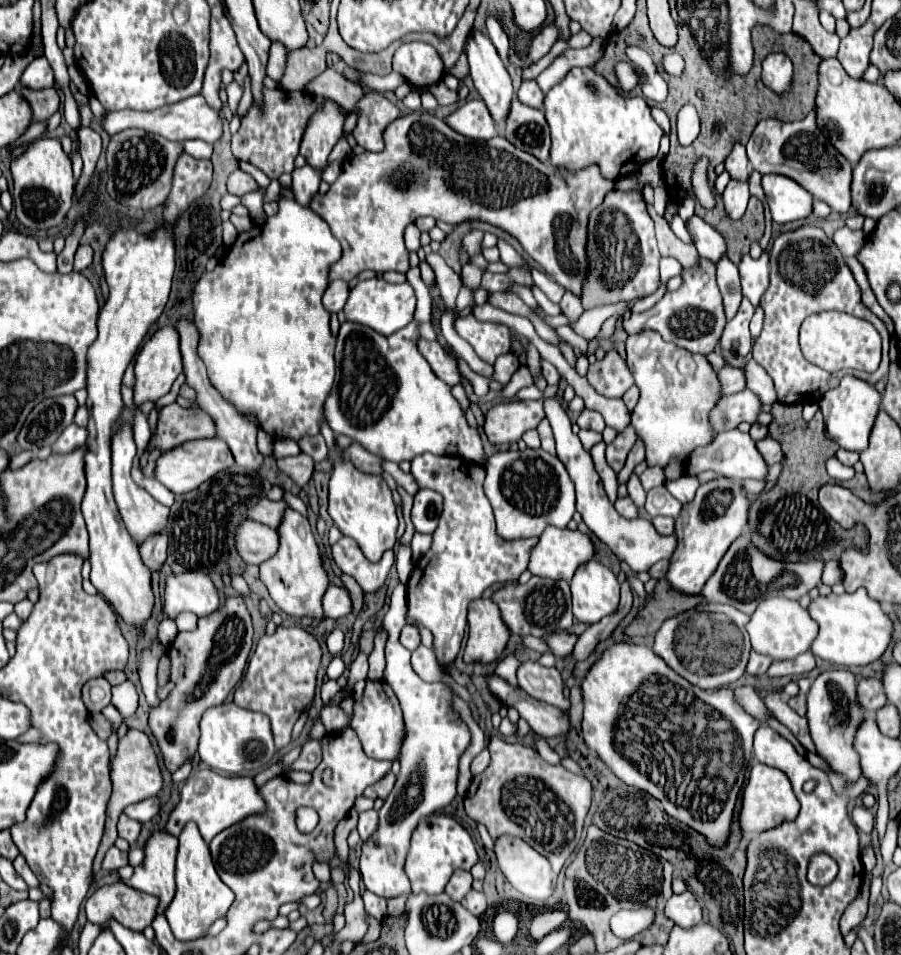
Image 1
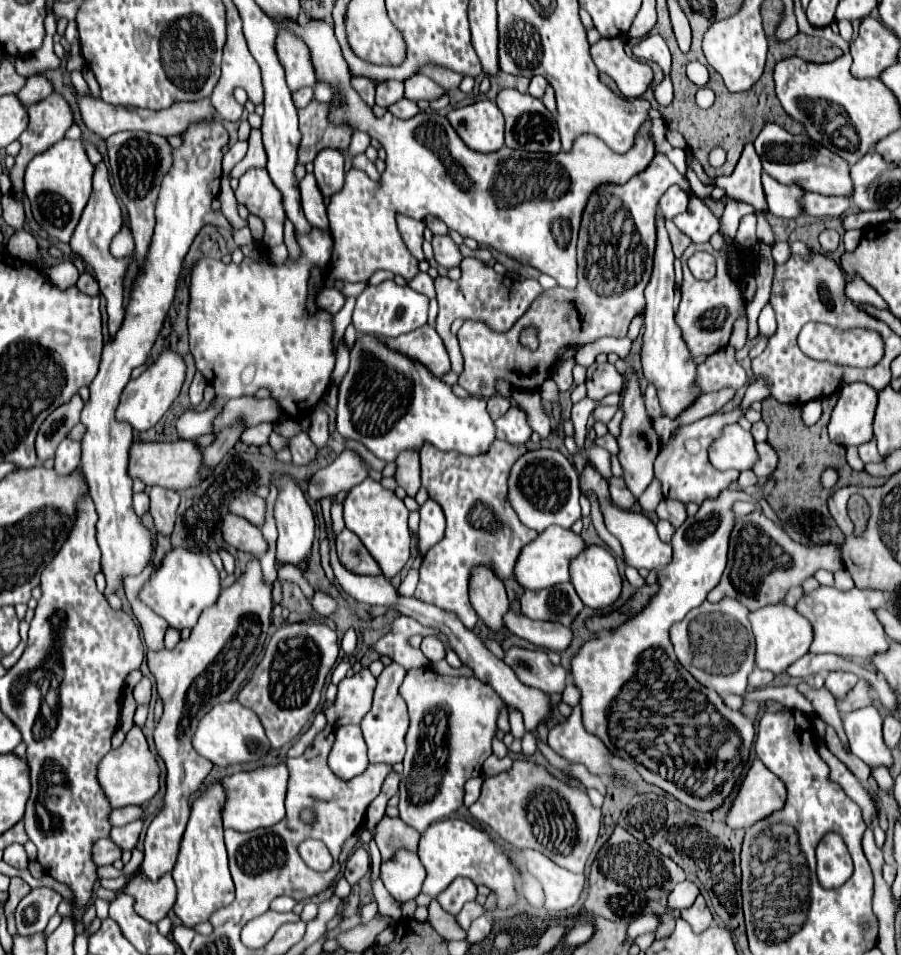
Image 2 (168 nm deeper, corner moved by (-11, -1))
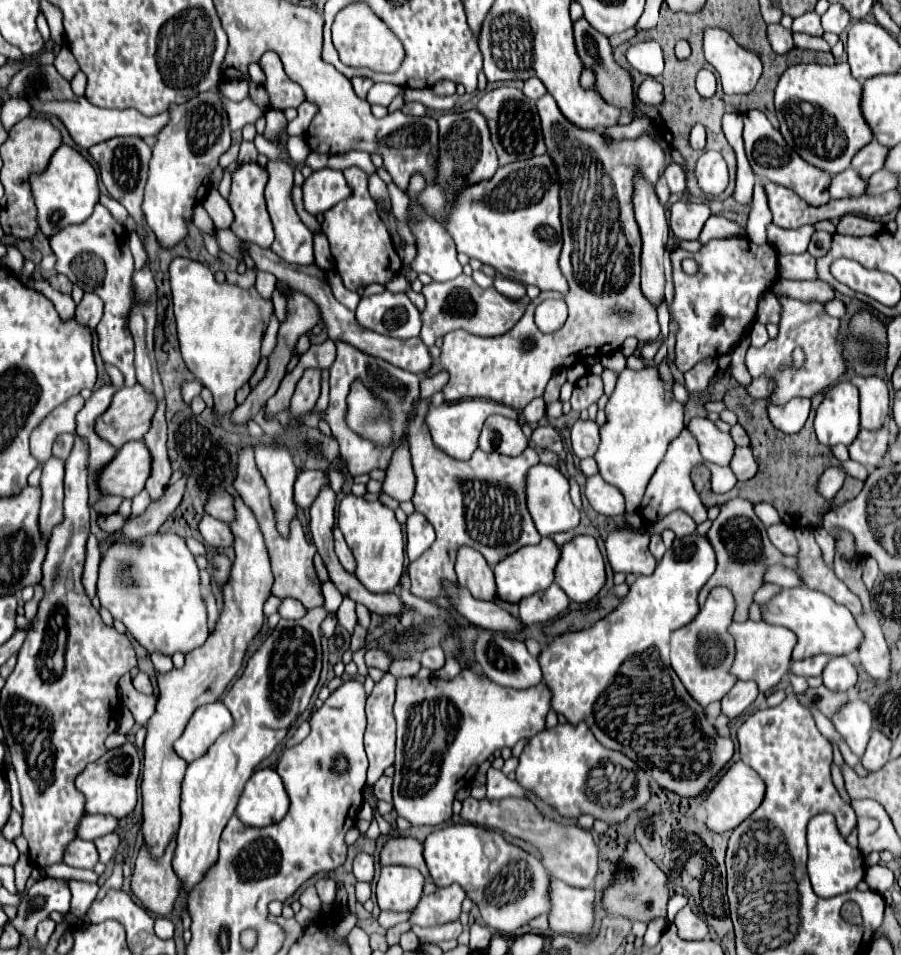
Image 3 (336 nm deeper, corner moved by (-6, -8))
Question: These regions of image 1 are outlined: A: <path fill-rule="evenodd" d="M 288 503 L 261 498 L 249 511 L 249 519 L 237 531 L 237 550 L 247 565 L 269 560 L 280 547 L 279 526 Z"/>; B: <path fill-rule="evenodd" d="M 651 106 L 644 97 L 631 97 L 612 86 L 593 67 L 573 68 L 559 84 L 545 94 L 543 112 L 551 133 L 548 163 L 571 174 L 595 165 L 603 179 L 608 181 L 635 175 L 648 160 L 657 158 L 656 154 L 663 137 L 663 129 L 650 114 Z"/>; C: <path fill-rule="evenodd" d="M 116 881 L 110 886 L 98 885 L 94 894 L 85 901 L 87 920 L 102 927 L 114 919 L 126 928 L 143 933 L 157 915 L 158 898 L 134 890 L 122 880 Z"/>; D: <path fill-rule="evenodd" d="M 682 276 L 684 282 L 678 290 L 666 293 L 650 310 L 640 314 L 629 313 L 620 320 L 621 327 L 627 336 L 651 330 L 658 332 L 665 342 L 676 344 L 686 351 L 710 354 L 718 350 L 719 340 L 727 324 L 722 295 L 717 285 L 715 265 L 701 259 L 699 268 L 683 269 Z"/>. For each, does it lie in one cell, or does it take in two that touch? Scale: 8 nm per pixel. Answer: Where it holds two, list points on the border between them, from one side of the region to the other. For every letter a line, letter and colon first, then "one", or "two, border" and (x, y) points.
A: two, border (248, 519), (265, 523), (276, 529)
B: one
C: one
D: one

